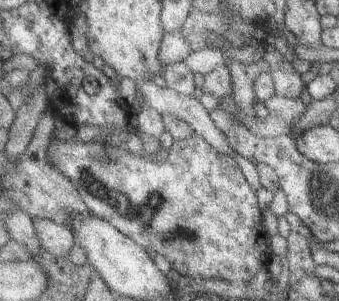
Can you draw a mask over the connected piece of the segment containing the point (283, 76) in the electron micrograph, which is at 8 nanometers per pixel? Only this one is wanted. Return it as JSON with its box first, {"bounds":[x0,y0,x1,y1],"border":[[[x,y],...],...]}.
{"bounds":[262,47,307,99],"border":[[[276,47],[274,50],[266,49],[262,58],[271,64],[270,74],[275,82],[276,95],[297,99],[302,96],[304,90],[307,90],[301,73],[296,71],[292,61],[289,61]]]}

